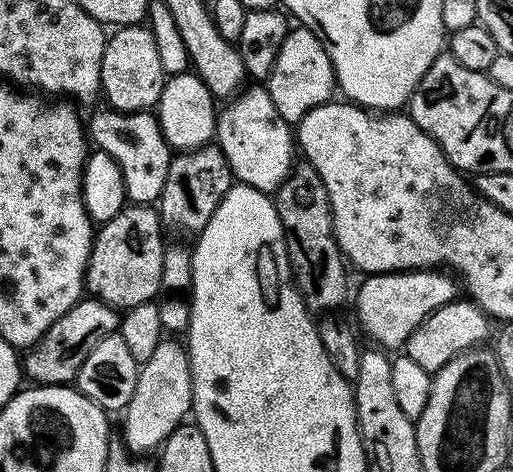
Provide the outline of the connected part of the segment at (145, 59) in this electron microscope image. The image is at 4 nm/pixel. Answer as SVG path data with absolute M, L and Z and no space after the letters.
M147 24L122 25L104 42L100 92L103 100L119 113L142 113L159 106L166 74L158 60L158 46Z

